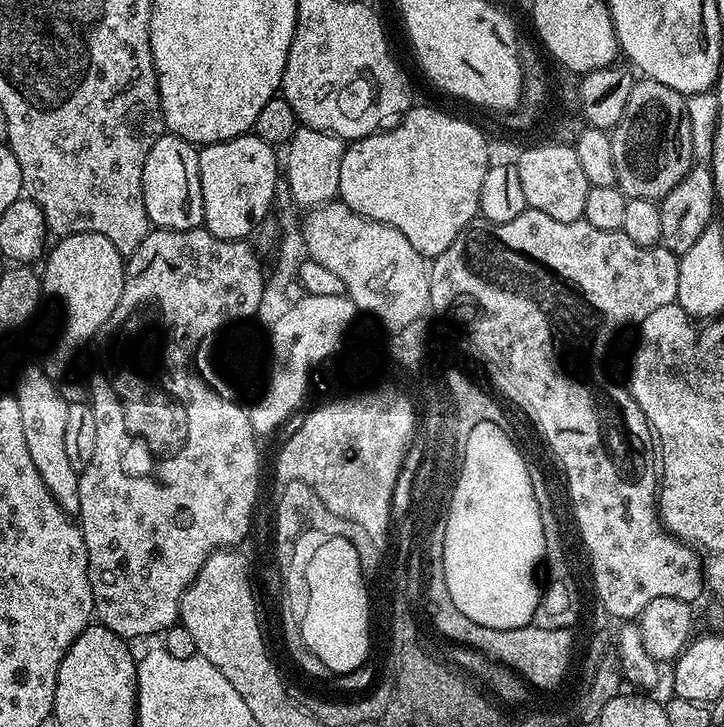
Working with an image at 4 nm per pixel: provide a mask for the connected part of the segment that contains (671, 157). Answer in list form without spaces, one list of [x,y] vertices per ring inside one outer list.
[[[640,78],[633,83],[626,110],[622,110],[622,118],[610,135],[615,187],[630,200],[659,202],[692,169],[694,157],[685,97],[670,90],[670,86],[662,86],[662,82]]]

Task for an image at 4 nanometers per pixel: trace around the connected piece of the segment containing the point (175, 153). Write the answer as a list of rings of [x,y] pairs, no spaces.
[[[165,134],[154,142],[150,154],[146,154],[146,166],[142,166],[142,198],[146,202],[148,223],[153,229],[190,230],[204,223],[204,203],[198,162],[197,145],[182,138]]]

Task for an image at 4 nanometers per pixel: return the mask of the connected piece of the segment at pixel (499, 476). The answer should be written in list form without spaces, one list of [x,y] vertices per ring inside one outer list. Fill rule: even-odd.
[[[486,426],[486,427],[479,427],[474,432],[470,433],[468,436],[468,439],[470,440],[469,445],[462,448],[462,459],[459,461],[459,463],[464,468],[463,472],[463,479],[462,481],[458,482],[458,486],[460,489],[456,491],[456,504],[455,506],[450,506],[448,510],[448,518],[446,520],[446,528],[445,528],[445,544],[448,546],[448,588],[451,590],[455,596],[456,596],[456,605],[458,605],[460,608],[464,608],[464,613],[467,614],[467,616],[472,616],[472,622],[478,622],[478,626],[490,626],[494,630],[515,630],[516,628],[521,628],[522,626],[526,626],[530,622],[530,610],[538,606],[539,600],[541,597],[541,589],[538,587],[532,588],[532,585],[536,582],[536,567],[540,568],[542,561],[545,559],[544,557],[544,521],[545,517],[543,515],[540,516],[540,504],[538,501],[536,501],[536,498],[538,499],[538,488],[536,484],[534,483],[534,476],[533,473],[528,473],[528,464],[526,461],[524,461],[524,456],[522,453],[520,453],[520,448],[517,445],[517,441],[515,439],[505,439],[505,435],[503,435],[501,432],[496,432],[495,426]],[[472,484],[476,484],[476,492],[468,492],[472,488]]]

